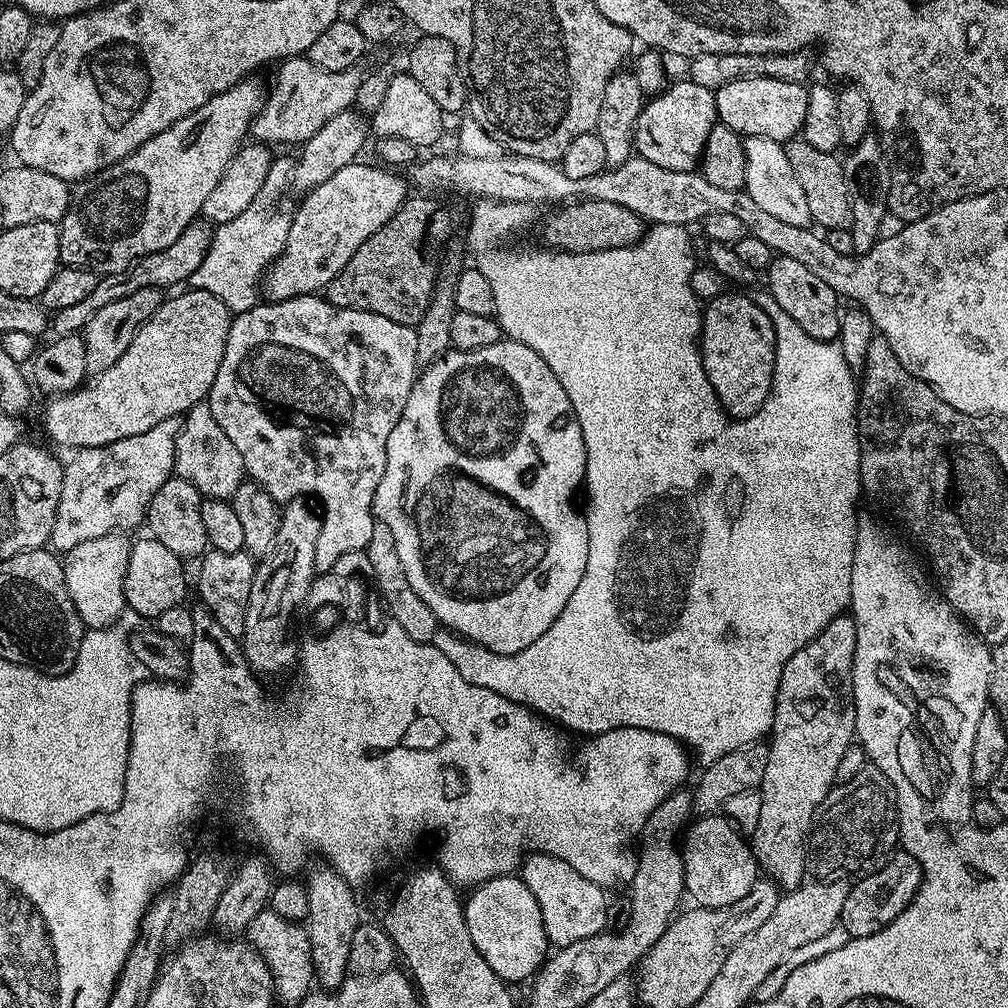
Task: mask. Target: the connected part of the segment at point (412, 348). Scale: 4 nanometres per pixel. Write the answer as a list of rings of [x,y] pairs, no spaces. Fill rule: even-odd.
[[[313,294],[311,296],[295,296],[289,300],[274,300],[271,302],[258,302],[250,310],[245,312],[237,312],[231,317],[228,325],[228,337],[224,343],[224,353],[222,354],[222,362],[218,366],[218,374],[212,383],[212,389],[207,394],[206,403],[210,406],[210,410],[214,414],[214,418],[218,422],[218,426],[222,426],[222,430],[226,430],[226,438],[230,438],[230,442],[234,442],[234,447],[238,449],[238,454],[242,454],[242,462],[244,463],[245,473],[251,479],[257,480],[266,490],[266,494],[270,494],[270,498],[274,498],[277,502],[287,502],[289,500],[299,500],[301,498],[313,498],[317,496],[320,499],[319,518],[320,533],[318,534],[318,546],[314,550],[314,566],[317,573],[331,573],[334,562],[338,562],[338,558],[342,558],[342,554],[350,554],[351,552],[365,551],[370,542],[370,534],[374,534],[374,526],[378,523],[373,510],[374,494],[378,490],[378,482],[382,482],[382,474],[386,470],[386,442],[390,438],[390,430],[394,430],[394,426],[398,422],[398,418],[402,418],[402,410],[406,406],[406,398],[410,398],[410,390],[414,386],[418,375],[418,338],[416,337],[416,329],[411,324],[399,324],[398,322],[390,322],[390,318],[382,318],[382,314],[374,314],[366,310],[354,310],[353,308],[343,308],[342,306],[334,306],[323,295]]]

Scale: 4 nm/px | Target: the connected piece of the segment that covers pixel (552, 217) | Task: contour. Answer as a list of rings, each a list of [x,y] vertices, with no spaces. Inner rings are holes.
[[[577,199],[557,207],[544,220],[544,240],[549,249],[564,254],[574,252],[601,252],[611,248],[625,248],[639,244],[646,231],[645,221],[626,206],[614,206],[614,202]],[[560,208],[560,209],[559,209]]]

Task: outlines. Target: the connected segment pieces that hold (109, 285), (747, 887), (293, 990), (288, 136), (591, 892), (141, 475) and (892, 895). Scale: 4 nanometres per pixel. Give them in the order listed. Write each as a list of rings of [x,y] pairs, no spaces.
[[[194,222],[178,238],[178,242],[173,242],[166,246],[166,250],[158,250],[154,254],[144,256],[137,260],[135,264],[130,264],[126,270],[118,274],[100,276],[94,286],[94,291],[88,297],[82,298],[76,305],[66,306],[65,309],[56,312],[50,322],[51,331],[55,335],[71,335],[81,331],[86,322],[102,306],[114,302],[114,298],[126,298],[126,294],[134,294],[134,290],[139,288],[162,288],[171,289],[171,284],[180,284],[191,281],[194,270],[202,266],[202,258],[206,258],[208,248],[212,244],[213,229],[204,222]]]
[[[704,814],[696,819],[691,821],[682,840],[684,891],[689,897],[692,895],[693,905],[702,908],[734,906],[734,902],[742,902],[750,894],[758,879],[752,845],[723,815]]]
[[[270,910],[258,913],[246,930],[247,943],[266,962],[272,975],[272,991],[275,999],[292,1006],[300,1005],[314,988],[312,971],[312,955],[310,954],[310,938],[308,929],[303,923],[282,918],[282,914],[274,914]]]
[[[303,55],[285,59],[276,72],[276,81],[264,97],[262,110],[252,119],[251,135],[265,145],[296,144],[303,145],[309,140],[334,114],[347,112],[355,105],[356,91],[362,79],[359,67],[347,68],[341,72],[322,70],[314,66]]]
[[[534,852],[525,856],[518,875],[526,882],[526,886],[530,886],[530,894],[538,898],[538,910],[542,910],[542,922],[546,926],[549,945],[565,948],[570,946],[570,942],[582,942],[582,938],[605,931],[610,901],[605,889],[590,882],[590,878],[582,878],[582,874],[578,874],[570,862],[545,852]]]
[[[173,418],[170,420],[163,420],[162,422],[158,422],[158,426],[150,426],[150,430],[146,430],[146,434],[134,434],[134,438],[122,438],[118,442],[110,442],[106,446],[94,446],[93,448],[81,448],[79,451],[75,453],[76,456],[73,458],[72,461],[67,461],[64,464],[64,477],[62,478],[62,498],[58,502],[58,510],[56,511],[56,517],[54,518],[54,526],[52,527],[52,539],[50,541],[51,547],[55,549],[57,553],[60,554],[67,554],[70,550],[74,550],[74,546],[82,546],[82,542],[90,542],[94,538],[102,538],[103,536],[110,536],[116,533],[119,533],[121,530],[128,530],[124,528],[136,528],[145,523],[146,520],[146,513],[148,511],[148,504],[154,498],[154,494],[158,494],[158,486],[162,486],[167,480],[172,479],[174,475],[174,469],[176,467],[176,463],[174,462],[174,450],[176,449],[176,436],[180,433],[180,425],[181,421],[179,419]]]
[[[897,850],[869,876],[861,876],[849,887],[846,902],[842,902],[840,923],[847,930],[849,937],[869,936],[882,930],[916,897],[920,889],[920,881],[924,879],[924,871],[920,863],[909,852]]]

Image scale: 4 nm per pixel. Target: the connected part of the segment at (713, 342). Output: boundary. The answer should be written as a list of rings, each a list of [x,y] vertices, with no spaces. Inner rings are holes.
[[[725,290],[703,305],[698,347],[706,378],[714,386],[720,407],[729,416],[744,420],[762,407],[772,389],[776,328],[772,316],[764,313],[750,297],[732,291],[736,290]]]

